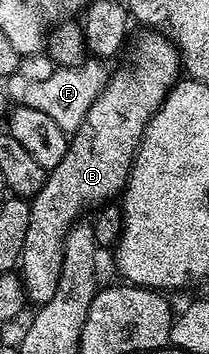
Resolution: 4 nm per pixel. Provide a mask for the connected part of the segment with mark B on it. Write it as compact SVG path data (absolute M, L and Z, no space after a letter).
M143 31L135 41L131 62L108 76L107 85L89 107L89 115L85 115L85 123L70 134L65 159L49 170L41 191L30 198L29 228L18 268L26 300L30 304L32 301L32 306L49 303L53 291L57 291L65 235L72 225L122 194L151 116L180 77L179 50L171 38L158 31Z

